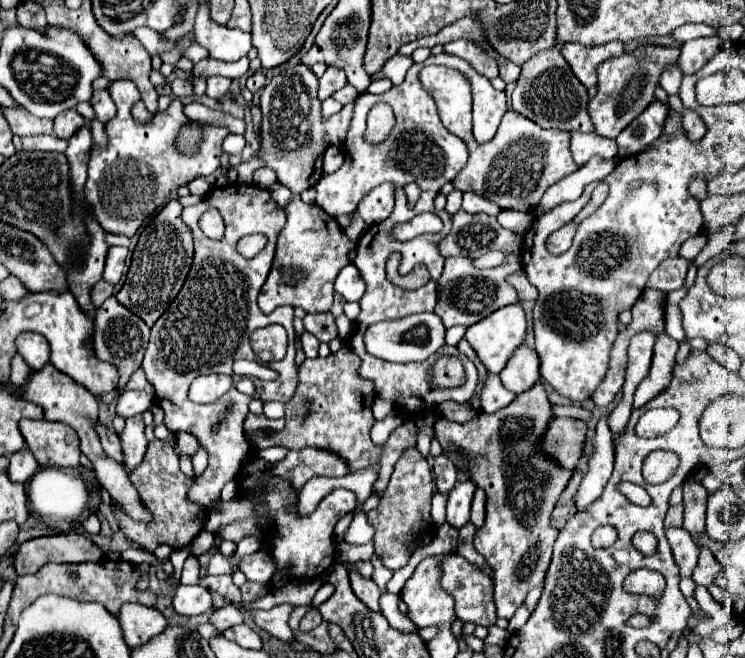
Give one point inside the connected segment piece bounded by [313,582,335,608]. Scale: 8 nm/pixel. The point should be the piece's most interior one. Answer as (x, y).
(326, 590)

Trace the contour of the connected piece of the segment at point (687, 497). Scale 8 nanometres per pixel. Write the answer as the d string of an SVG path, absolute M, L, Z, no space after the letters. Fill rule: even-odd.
M683 482L683 506L685 506L683 528L695 538L701 538L705 534L707 498L709 498L709 492L703 488L703 484Z

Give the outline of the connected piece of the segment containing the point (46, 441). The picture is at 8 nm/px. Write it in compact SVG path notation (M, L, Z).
M23 418L19 430L39 466L79 466L79 438L67 424Z

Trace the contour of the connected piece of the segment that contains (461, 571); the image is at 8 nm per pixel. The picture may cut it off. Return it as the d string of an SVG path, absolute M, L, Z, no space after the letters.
M445 556L441 562L441 588L445 588L455 598L455 614L463 622L473 622L479 626L493 626L497 620L493 606L493 580L485 570L467 562L461 556Z

